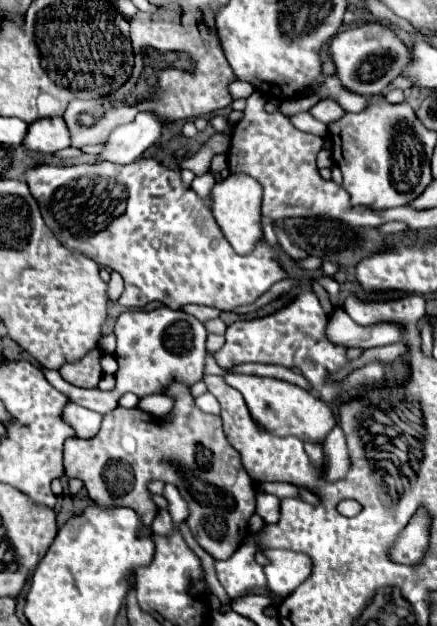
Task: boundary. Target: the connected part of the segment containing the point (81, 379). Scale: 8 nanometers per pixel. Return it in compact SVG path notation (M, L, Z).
M99 348L89 350L81 360L73 362L73 364L63 364L59 368L59 374L63 380L67 380L73 386L81 386L81 388L97 388L99 380L101 380L101 360L103 352Z

